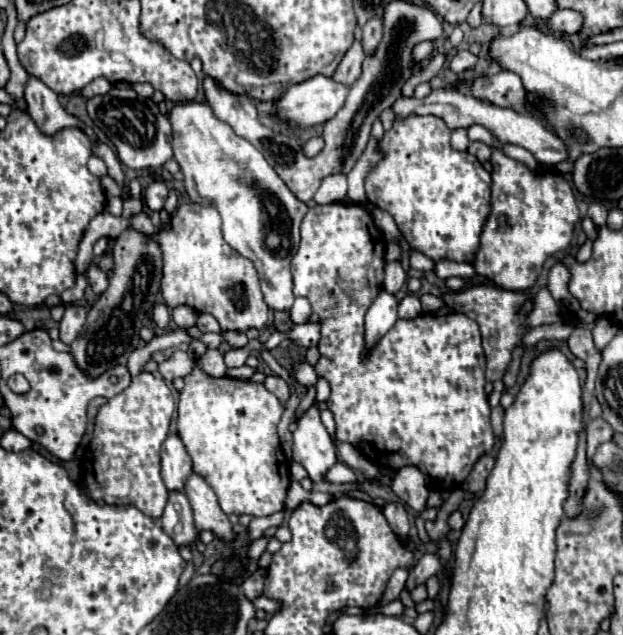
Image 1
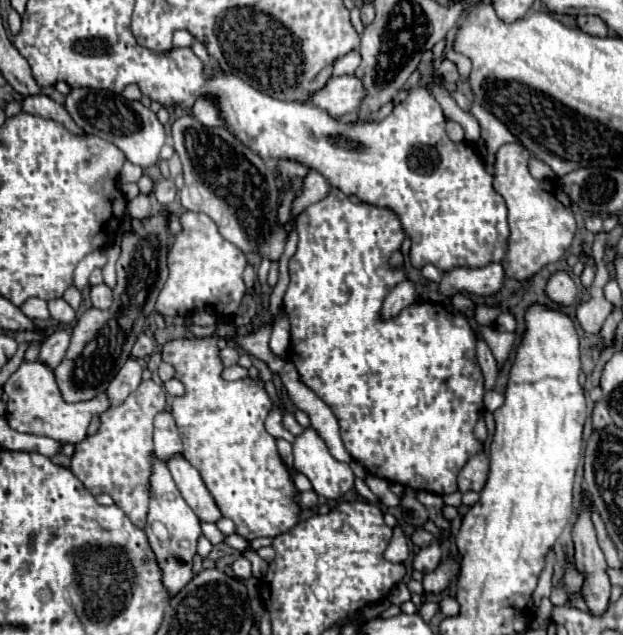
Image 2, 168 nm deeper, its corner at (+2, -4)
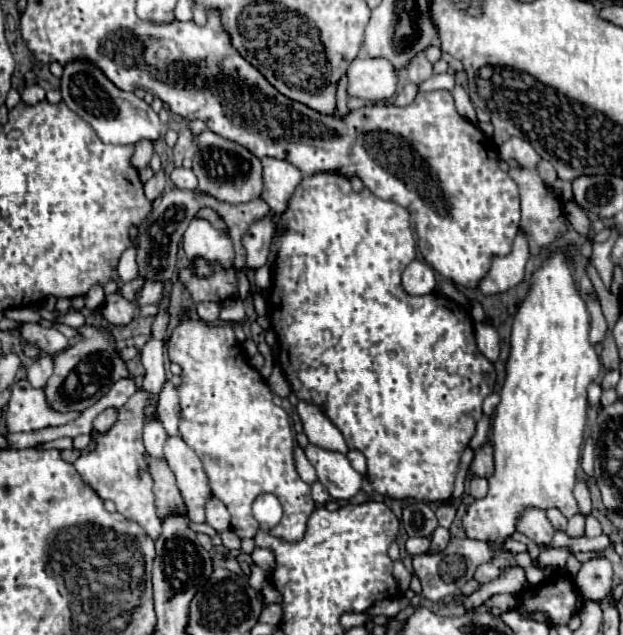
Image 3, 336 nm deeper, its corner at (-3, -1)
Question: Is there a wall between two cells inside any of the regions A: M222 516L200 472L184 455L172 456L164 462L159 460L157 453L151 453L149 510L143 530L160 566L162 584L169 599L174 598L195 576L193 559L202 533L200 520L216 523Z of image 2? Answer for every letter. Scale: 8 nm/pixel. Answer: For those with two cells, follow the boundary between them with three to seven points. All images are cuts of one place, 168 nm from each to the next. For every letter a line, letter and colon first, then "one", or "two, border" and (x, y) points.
A: two, border (166, 462), (165, 465), (179, 493), (199, 520)

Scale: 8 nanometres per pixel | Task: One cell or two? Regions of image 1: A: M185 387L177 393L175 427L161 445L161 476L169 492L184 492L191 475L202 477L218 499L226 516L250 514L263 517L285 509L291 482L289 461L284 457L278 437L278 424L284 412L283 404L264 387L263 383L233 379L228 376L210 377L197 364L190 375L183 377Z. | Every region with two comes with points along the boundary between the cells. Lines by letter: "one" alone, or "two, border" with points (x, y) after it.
A: two, border (174, 432), (179, 437), (191, 460), (193, 473)

